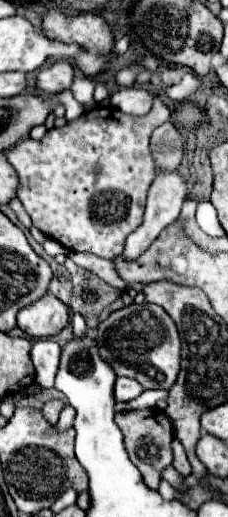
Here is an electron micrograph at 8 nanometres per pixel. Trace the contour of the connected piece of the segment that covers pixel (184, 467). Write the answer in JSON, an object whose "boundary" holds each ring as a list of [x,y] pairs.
{"boundary":[[[174,439],[172,449],[174,449],[174,461],[172,461],[172,467],[174,467],[182,477],[190,475],[190,473],[192,473],[192,467],[190,467],[190,463],[188,463],[188,459],[186,459],[186,453],[184,453],[184,447],[182,447],[182,443],[180,443],[178,439]]]}

